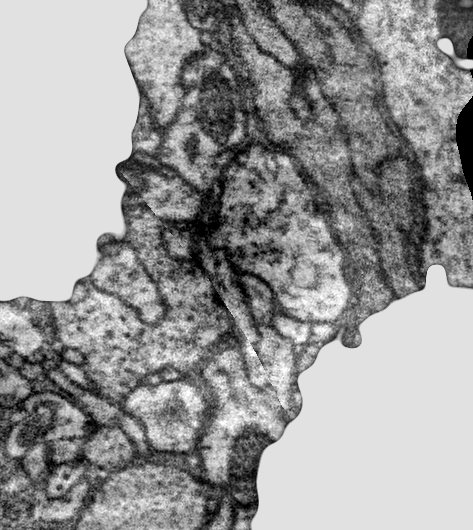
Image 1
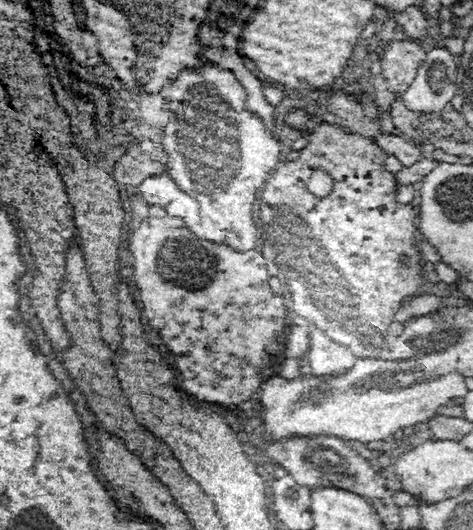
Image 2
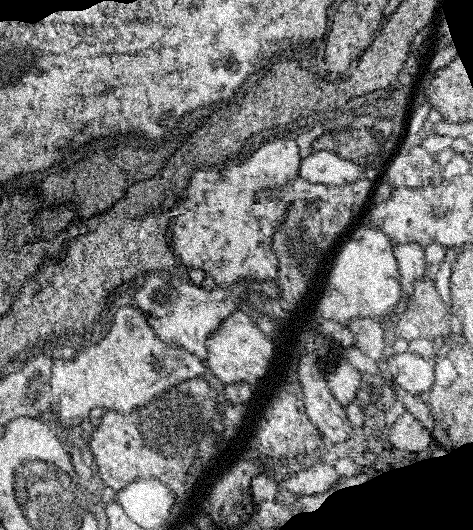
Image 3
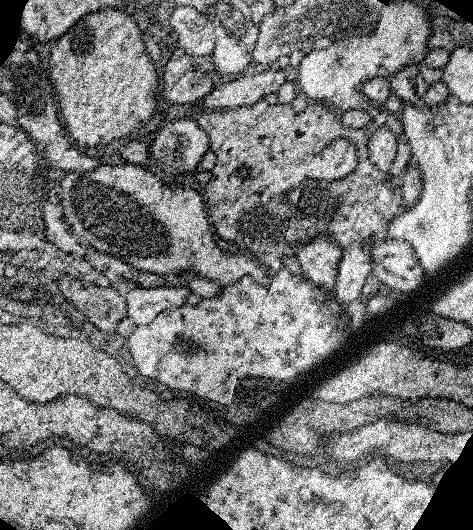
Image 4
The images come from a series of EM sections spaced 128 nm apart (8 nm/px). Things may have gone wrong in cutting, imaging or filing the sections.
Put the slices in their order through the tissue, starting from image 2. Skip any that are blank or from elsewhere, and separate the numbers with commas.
2, 4, 1, 3

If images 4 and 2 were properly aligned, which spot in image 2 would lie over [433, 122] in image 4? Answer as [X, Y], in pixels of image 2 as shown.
[443, 315]

